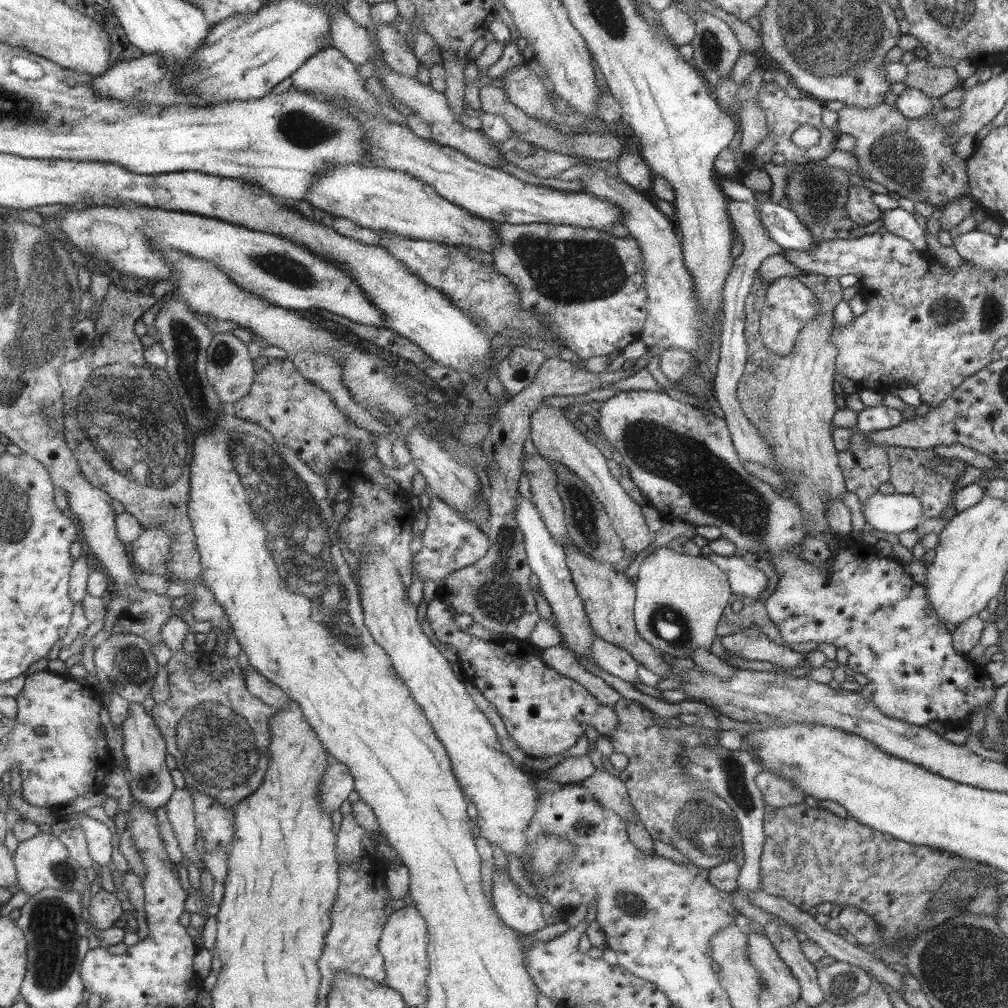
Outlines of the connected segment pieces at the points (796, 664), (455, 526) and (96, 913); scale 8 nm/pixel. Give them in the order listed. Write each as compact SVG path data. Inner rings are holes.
M749 626L719 637L719 642L729 654L743 660L763 660L783 667L800 668L803 655L777 645L767 638L757 627Z
M427 491L429 505L427 512L427 524L421 536L421 548L413 554L413 580L416 578L423 582L425 579L437 583L449 573L465 568L477 562L485 554L489 547L486 532L477 527L475 523L463 519L457 511L451 509L449 504L441 501L437 495Z
M101 890L86 905L86 915L95 921L96 930L107 930L115 926L117 920L123 918L123 904L115 893Z

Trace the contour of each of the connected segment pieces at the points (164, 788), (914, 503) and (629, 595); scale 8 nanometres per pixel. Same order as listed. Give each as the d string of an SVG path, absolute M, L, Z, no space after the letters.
M130 703L128 716L121 724L124 736L123 752L126 756L127 768L132 774L130 787L133 793L133 802L139 803L141 807L156 810L172 798L176 790L172 781L171 770L165 765L165 754L167 744L161 736L160 729L149 714L145 713L141 703Z
M877 491L869 495L860 505L860 511L875 530L896 535L913 531L924 519L924 509L917 497L895 492Z
M569 543L563 548L565 564L568 565L572 576L572 583L576 592L584 602L584 612L588 618L591 631L601 637L603 641L613 644L629 653L637 664L642 664L647 670L651 670L657 678L663 679L669 675L669 665L661 658L661 652L645 641L635 626L635 594L636 588L631 585L629 576L623 571L613 572L613 563L601 563L583 555L575 545Z

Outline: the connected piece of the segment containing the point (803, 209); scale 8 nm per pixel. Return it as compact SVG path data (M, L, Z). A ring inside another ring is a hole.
M823 160L804 161L786 175L783 198L790 204L793 215L803 227L813 235L813 244L833 239L854 239L865 234L863 226L855 224L845 216L845 203L848 202L849 182L847 171L823 164Z

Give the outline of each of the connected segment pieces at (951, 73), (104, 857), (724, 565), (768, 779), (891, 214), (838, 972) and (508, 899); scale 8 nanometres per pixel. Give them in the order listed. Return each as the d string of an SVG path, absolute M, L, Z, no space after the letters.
M913 58L905 66L906 75L902 80L909 88L915 88L933 100L947 94L953 88L961 87L953 67L933 67L925 59Z
M68 813L69 816L75 817L82 825L83 831L86 832L88 846L90 847L90 856L100 866L112 867L111 858L113 858L113 838L111 830L97 820L89 819L83 814Z
M711 552L705 557L727 573L731 593L741 596L743 601L758 600L767 588L768 578L763 571L747 565L741 557L719 556Z
M761 770L755 775L755 784L762 794L762 799L767 805L784 807L787 805L803 803L805 794L797 790L787 778L775 776L769 770Z
M899 207L884 211L881 228L885 228L887 232L893 233L895 236L901 236L905 240L912 241L917 251L928 254L923 230L919 228L919 224L917 224L911 213Z
M833 962L816 970L817 985L823 993L823 1001L833 1007L849 1002L872 986L869 973L856 965Z
M493 872L491 896L494 910L501 921L522 935L531 935L545 927L541 905L526 896L509 879L508 872Z

